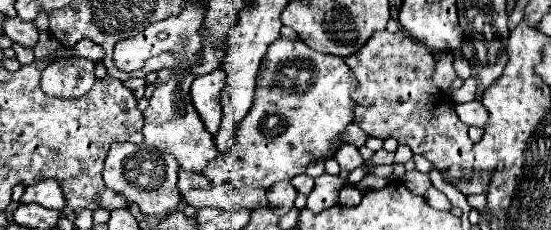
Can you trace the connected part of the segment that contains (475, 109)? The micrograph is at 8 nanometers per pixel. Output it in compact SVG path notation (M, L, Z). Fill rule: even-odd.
M474 99L470 103L456 105L456 115L460 117L462 123L476 125L476 127L484 127L488 121L488 111L484 109L484 105L478 99Z

